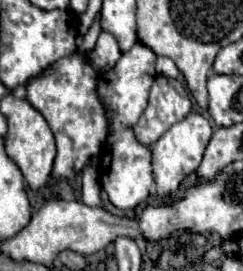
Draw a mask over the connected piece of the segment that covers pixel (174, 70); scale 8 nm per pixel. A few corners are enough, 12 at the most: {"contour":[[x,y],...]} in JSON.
{"contour":[[158,57],[156,71],[164,77],[180,75],[170,57]]}

